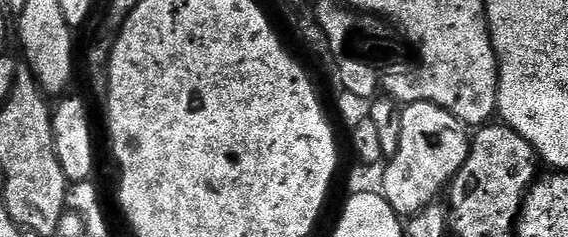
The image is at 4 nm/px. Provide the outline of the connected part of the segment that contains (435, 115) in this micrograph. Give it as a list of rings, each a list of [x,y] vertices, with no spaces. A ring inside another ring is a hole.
[[[409,103],[402,108],[403,116],[401,117],[401,145],[397,153],[382,168],[383,187],[381,194],[383,198],[389,201],[389,205],[401,217],[410,217],[418,211],[436,202],[439,195],[448,190],[449,184],[455,175],[465,165],[467,154],[471,148],[468,128],[453,113],[441,109],[436,103]]]

